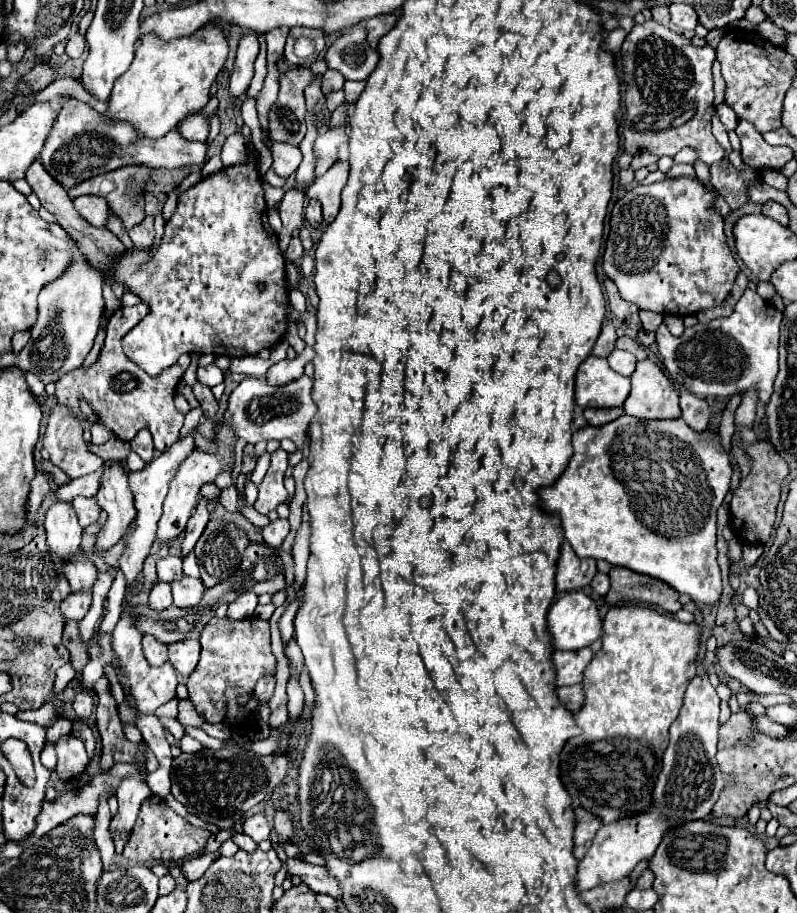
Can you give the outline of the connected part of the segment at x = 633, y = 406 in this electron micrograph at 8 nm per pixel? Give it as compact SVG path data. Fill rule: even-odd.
M652 360L638 362L630 376L632 390L624 402L624 412L642 420L678 418L678 392L674 382Z

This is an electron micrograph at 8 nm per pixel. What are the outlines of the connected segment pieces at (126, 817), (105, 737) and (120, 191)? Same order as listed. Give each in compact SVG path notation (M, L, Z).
M134 774L134 776L122 780L118 794L116 794L120 810L116 816L112 816L112 822L108 828L114 838L120 834L128 834L134 828L134 822L140 812L140 804L148 796L152 796L152 790L148 788L148 784L142 782L142 776Z
M102 676L94 684L94 692L98 694L98 706L96 706L96 726L102 738L102 752L100 752L100 768L106 772L118 762L134 762L138 758L138 752L144 750L146 760L144 766L148 772L158 768L156 756L148 750L148 746L136 746L124 738L122 722L118 718L116 700L110 694L108 678Z
M126 166L126 168L118 168L118 170L106 172L102 176L96 176L96 178L90 178L90 180L78 184L76 188L72 188L68 192L68 196L78 198L84 194L94 194L94 196L106 198L112 212L116 216L120 216L124 226L130 230L134 224L142 222L142 218L144 218L144 194L146 194L148 180L152 180L152 170L148 166Z

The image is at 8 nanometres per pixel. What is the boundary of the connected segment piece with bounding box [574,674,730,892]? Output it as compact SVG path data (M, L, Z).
M696 674L684 694L682 710L676 722L670 726L670 744L664 752L664 766L654 786L652 808L646 814L642 812L634 818L604 824L596 832L586 856L578 862L574 882L578 892L586 892L594 886L630 876L630 872L640 860L650 858L654 854L656 846L662 840L662 834L670 826L706 818L712 812L720 790L730 784L730 778L722 776L716 764L716 744L720 730L718 716L720 716L720 698L708 680L708 674Z

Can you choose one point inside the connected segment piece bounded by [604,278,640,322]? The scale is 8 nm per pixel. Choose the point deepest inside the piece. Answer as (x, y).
(620, 308)

